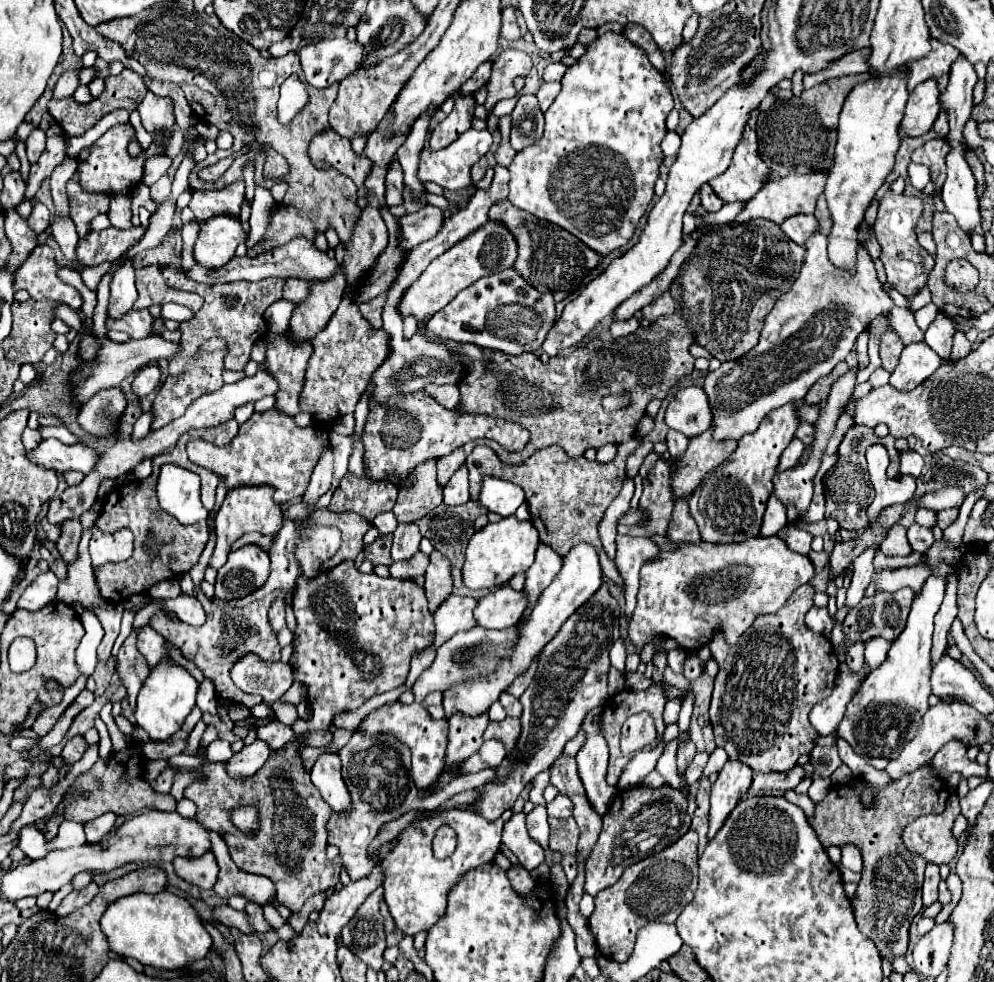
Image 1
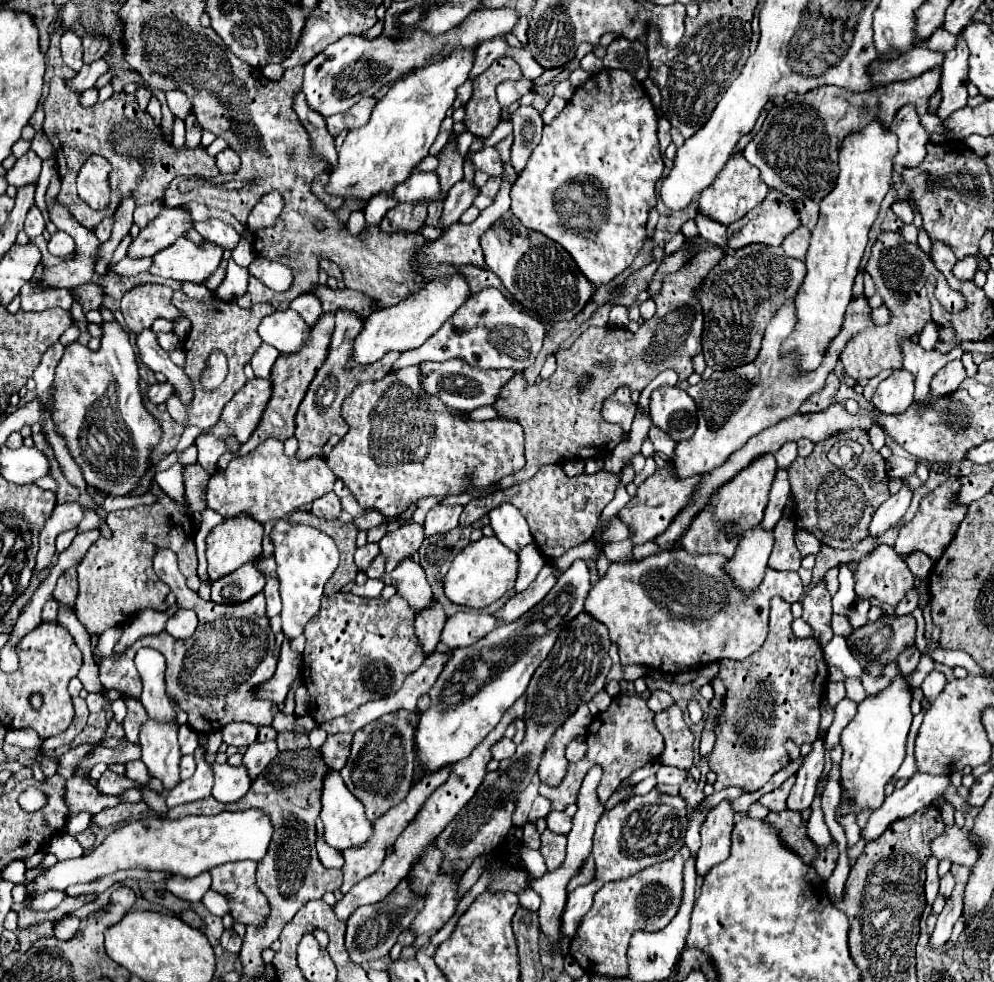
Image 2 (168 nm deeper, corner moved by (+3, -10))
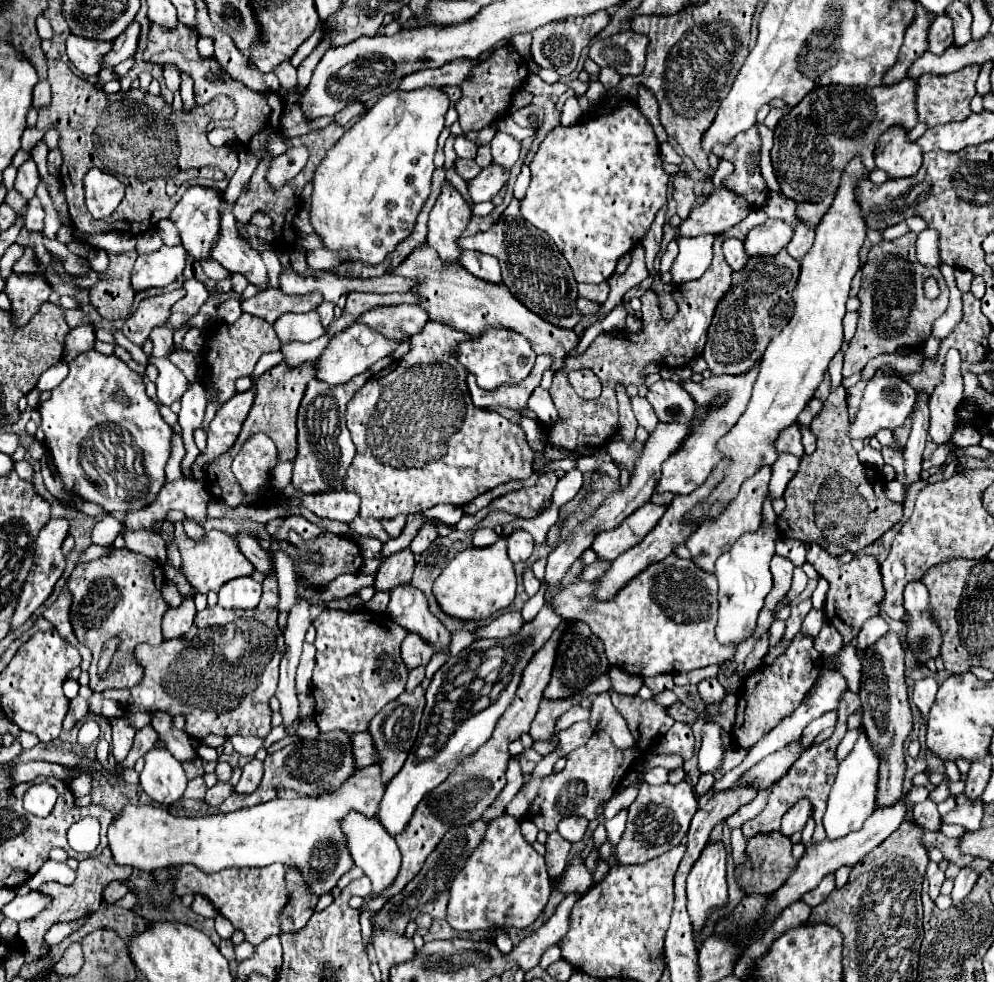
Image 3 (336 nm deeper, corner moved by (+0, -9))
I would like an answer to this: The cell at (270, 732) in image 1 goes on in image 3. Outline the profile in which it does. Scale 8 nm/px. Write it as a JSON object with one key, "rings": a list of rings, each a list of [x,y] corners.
{"rings":[[[258,758],[250,760],[250,762],[242,768],[242,778],[240,778],[240,782],[236,784],[234,790],[240,792],[240,794],[252,794],[252,792],[260,786],[262,774],[264,774],[264,762],[258,760]]]}

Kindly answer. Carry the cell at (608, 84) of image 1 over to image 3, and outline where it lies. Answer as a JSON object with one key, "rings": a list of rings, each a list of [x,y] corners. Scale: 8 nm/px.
{"rings":[[[616,102],[616,108],[612,112],[594,112],[594,110],[588,110],[584,112],[582,120],[576,122],[574,126],[556,126],[554,130],[548,132],[548,136],[542,140],[538,152],[534,154],[532,162],[530,162],[530,170],[532,170],[532,182],[526,190],[526,196],[524,200],[520,200],[520,212],[522,216],[536,228],[540,228],[542,232],[546,232],[554,244],[560,248],[560,252],[564,254],[564,258],[568,260],[568,264],[572,266],[574,270],[574,278],[578,282],[586,282],[586,284],[600,284],[604,280],[608,280],[614,270],[616,270],[616,264],[618,260],[628,254],[630,250],[636,248],[636,244],[644,238],[644,234],[650,230],[650,224],[656,216],[656,212],[666,204],[666,186],[668,186],[668,180],[670,176],[664,172],[662,168],[662,158],[660,158],[660,144],[658,144],[658,138],[654,134],[654,128],[652,124],[648,122],[648,118],[642,114],[642,110],[634,104],[634,102]]]}

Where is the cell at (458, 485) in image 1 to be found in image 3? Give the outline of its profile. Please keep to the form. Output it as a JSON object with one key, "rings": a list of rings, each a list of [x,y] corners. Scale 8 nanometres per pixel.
{"rings":[[[430,518],[430,520],[426,520],[426,522],[420,526],[416,538],[414,538],[412,544],[410,544],[410,550],[412,550],[414,554],[422,554],[422,552],[430,546],[430,542],[432,542],[434,538],[438,538],[438,520]]]}

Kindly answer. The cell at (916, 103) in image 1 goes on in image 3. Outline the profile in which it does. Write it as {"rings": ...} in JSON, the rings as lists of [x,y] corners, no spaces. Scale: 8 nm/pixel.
{"rings":[[[892,126],[878,138],[874,158],[876,168],[886,170],[890,178],[914,176],[922,166],[922,150],[908,140],[906,130],[900,126]]]}

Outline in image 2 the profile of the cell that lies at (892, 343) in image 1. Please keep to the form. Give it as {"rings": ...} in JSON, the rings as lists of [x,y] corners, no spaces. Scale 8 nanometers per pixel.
{"rings":[[[881,233],[879,235],[877,243],[873,245],[873,251],[871,251],[865,271],[873,277],[875,289],[877,289],[879,297],[883,299],[883,305],[891,311],[891,321],[881,327],[867,327],[867,329],[859,331],[857,335],[851,337],[851,341],[843,349],[841,363],[845,365],[847,375],[851,375],[857,381],[871,379],[879,371],[885,371],[885,369],[895,371],[901,367],[901,363],[903,363],[903,353],[901,353],[901,345],[899,345],[901,339],[919,335],[923,331],[923,327],[927,325],[927,321],[931,321],[931,311],[929,311],[927,295],[925,295],[927,275],[937,277],[935,297],[945,307],[945,311],[953,313],[953,311],[961,311],[965,307],[961,293],[953,291],[947,285],[945,277],[937,271],[931,257],[925,255],[917,243],[905,242],[901,233]]]}

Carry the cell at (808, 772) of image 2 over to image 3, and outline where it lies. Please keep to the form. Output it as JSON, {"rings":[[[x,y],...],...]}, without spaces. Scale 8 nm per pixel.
{"rings":[[[800,798],[800,800],[784,814],[780,832],[786,834],[786,836],[792,836],[794,832],[802,830],[804,824],[806,824],[806,820],[808,820],[808,816],[810,816],[810,812],[812,812],[810,800],[808,800],[808,798]]]}

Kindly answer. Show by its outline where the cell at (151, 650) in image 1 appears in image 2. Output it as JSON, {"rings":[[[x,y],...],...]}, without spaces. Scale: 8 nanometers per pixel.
{"rings":[[[139,649],[135,655],[135,667],[143,681],[143,695],[141,703],[153,721],[169,723],[175,721],[175,709],[169,703],[163,683],[165,659],[155,649]]]}

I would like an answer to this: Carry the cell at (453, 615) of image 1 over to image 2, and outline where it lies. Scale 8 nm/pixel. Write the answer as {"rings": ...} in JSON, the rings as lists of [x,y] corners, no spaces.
{"rings":[[[455,613],[447,619],[445,629],[441,633],[441,641],[455,647],[467,647],[475,641],[479,641],[483,635],[491,633],[497,627],[495,617],[491,615],[477,615],[477,613]]]}

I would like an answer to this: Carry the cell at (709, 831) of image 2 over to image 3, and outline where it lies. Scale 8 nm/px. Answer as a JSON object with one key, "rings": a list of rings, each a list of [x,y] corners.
{"rings":[[[722,840],[708,842],[688,874],[688,914],[694,930],[702,928],[706,916],[728,900],[726,858],[728,850]]]}

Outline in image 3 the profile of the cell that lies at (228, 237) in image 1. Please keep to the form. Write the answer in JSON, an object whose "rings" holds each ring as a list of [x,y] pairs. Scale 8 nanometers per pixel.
{"rings":[[[182,244],[162,246],[148,256],[138,256],[132,272],[132,288],[138,292],[172,284],[184,272],[186,258],[188,254]]]}

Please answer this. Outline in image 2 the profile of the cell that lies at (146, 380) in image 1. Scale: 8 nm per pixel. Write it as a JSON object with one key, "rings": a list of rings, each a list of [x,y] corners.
{"rings":[[[155,383],[155,385],[151,385],[149,387],[149,399],[151,399],[151,403],[155,403],[155,405],[161,405],[161,403],[165,403],[171,395],[175,393],[175,389],[171,387],[171,383]]]}

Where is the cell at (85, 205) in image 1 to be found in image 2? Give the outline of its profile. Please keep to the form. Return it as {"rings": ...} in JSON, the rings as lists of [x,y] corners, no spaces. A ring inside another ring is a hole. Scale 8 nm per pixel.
{"rings":[[[53,77],[49,81],[49,95],[43,101],[45,107],[45,121],[43,121],[43,133],[51,141],[55,149],[55,161],[57,171],[61,177],[61,193],[59,203],[63,203],[71,215],[87,229],[95,229],[101,219],[111,217],[123,199],[133,197],[137,205],[153,203],[163,199],[167,185],[175,177],[215,177],[219,175],[219,167],[215,163],[215,157],[207,153],[203,145],[195,149],[175,149],[163,127],[157,127],[153,117],[143,113],[137,105],[135,95],[129,93],[113,93],[107,101],[95,103],[93,107],[79,107],[79,93],[69,91],[65,85],[65,79]],[[91,155],[103,155],[113,171],[111,171],[111,205],[103,211],[93,211],[87,207],[87,203],[77,203],[77,189],[75,189],[75,177],[83,163]]]}

